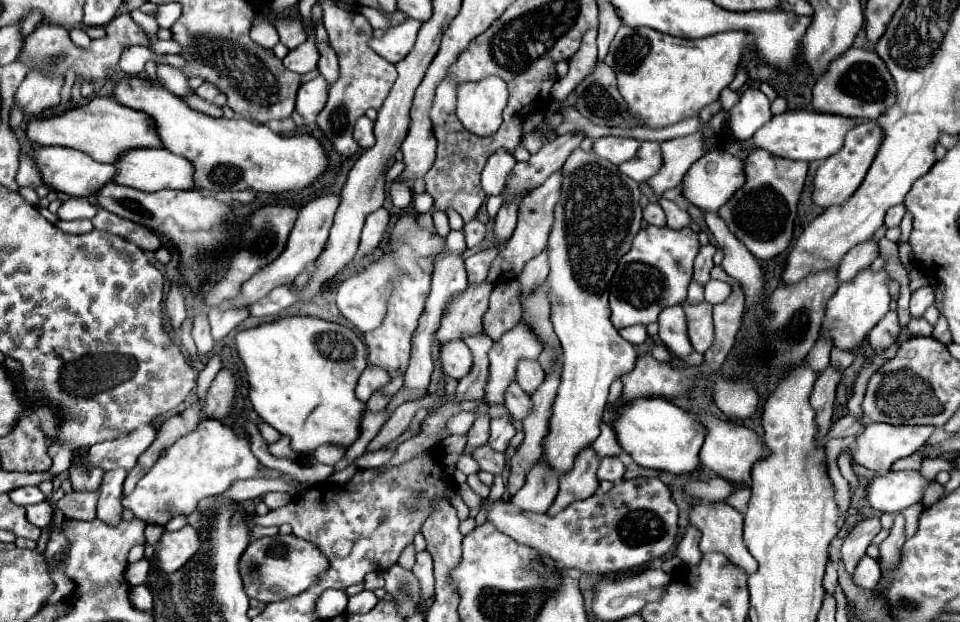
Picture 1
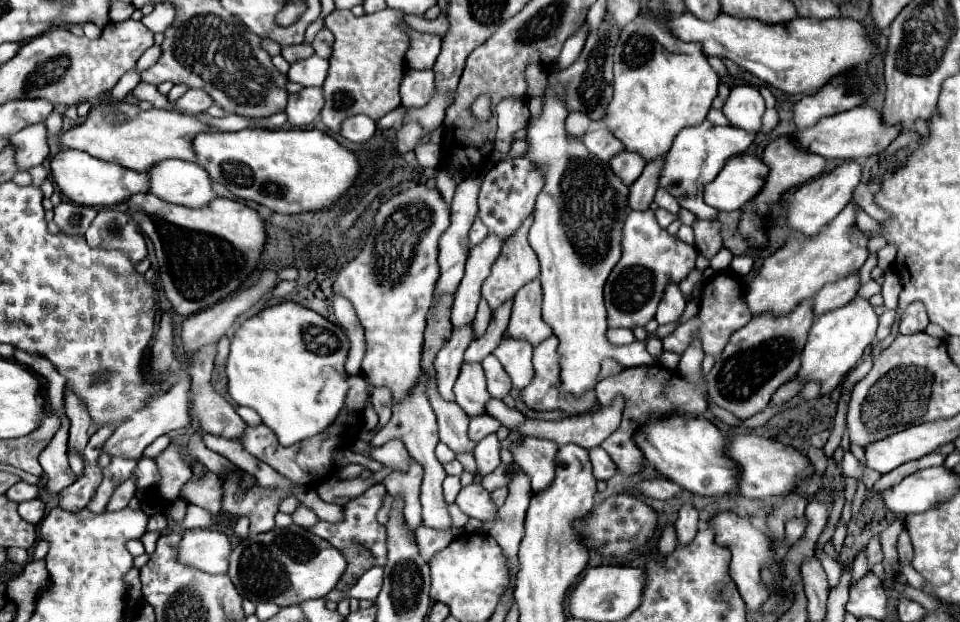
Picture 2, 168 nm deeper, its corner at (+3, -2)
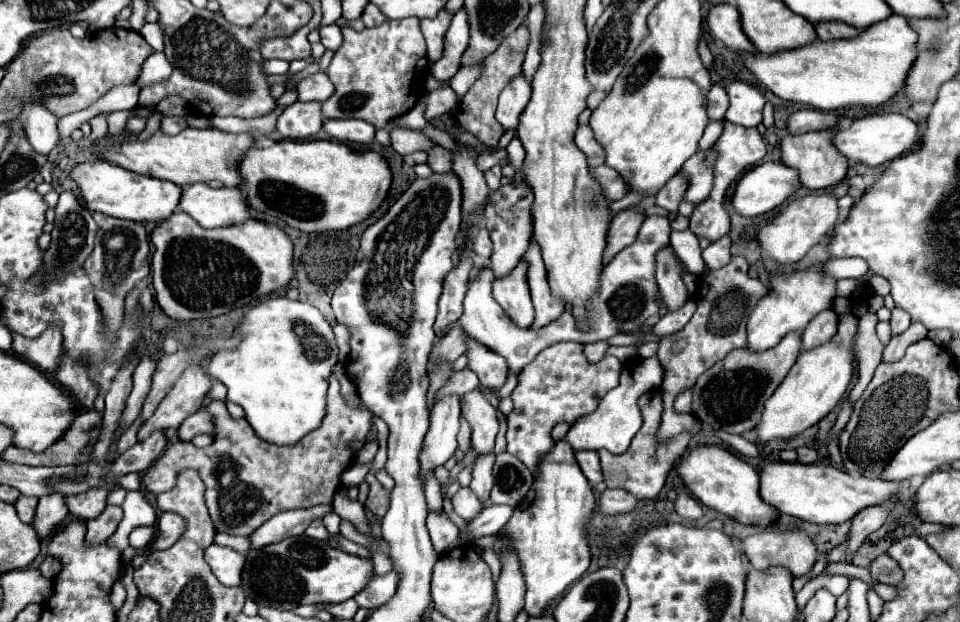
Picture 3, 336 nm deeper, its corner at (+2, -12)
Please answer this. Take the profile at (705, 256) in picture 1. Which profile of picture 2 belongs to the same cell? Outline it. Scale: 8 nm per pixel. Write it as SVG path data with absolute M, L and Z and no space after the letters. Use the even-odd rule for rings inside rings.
M700 221L694 223L694 247L700 255L706 259L714 257L722 249L722 237L720 237L720 221Z

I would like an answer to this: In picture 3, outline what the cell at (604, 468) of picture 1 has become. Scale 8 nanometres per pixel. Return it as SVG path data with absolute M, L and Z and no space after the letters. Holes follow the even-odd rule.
M575 451L575 457L577 457L577 463L579 463L583 475L587 477L587 481L589 481L591 485L603 481L597 451Z

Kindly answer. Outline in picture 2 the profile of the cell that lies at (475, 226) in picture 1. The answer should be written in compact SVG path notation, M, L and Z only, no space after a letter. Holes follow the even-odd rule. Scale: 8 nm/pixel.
M476 219L474 225L472 225L472 229L470 229L470 245L478 245L478 243L482 243L486 235L488 235L486 225L484 225L480 219Z

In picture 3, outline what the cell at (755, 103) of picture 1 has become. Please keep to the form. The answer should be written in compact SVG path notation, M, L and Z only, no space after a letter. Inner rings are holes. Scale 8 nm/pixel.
M733 81L727 85L727 95L729 95L727 121L743 127L757 127L761 123L765 97L757 87L743 81Z

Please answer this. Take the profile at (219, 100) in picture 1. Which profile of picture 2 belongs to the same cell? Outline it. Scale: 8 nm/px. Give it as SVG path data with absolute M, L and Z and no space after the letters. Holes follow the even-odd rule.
M188 89L178 101L176 101L176 107L184 113L202 113L206 111L210 105L214 105L214 101L210 99L210 95L206 95L206 91L202 89Z

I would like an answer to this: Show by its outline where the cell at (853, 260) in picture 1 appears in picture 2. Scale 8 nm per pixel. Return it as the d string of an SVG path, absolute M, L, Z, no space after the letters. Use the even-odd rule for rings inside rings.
M860 273L858 275L846 275L846 279L838 279L838 283L828 283L818 291L814 297L814 313L826 313L830 309L842 307L848 303L860 289Z

